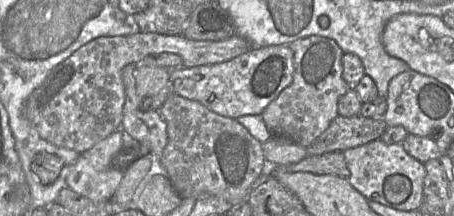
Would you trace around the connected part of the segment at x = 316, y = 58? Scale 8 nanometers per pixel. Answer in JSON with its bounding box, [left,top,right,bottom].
[260,35,349,148]

